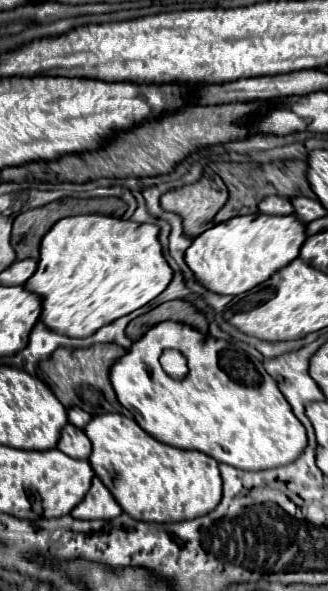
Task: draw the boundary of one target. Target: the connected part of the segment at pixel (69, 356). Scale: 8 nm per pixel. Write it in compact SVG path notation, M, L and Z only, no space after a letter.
M93 344L89 348L59 348L47 358L45 362L39 362L37 366L37 378L41 378L53 394L61 400L65 408L79 406L91 416L103 414L103 412L119 412L129 414L117 400L113 386L109 382L109 368L115 364L117 358L121 358L127 350L119 344Z

